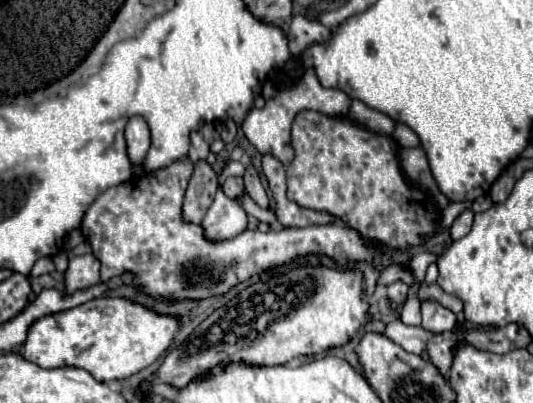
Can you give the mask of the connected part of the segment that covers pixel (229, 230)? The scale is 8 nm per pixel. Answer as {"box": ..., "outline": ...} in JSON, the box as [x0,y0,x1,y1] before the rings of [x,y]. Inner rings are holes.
{"box":[201,188,247,240],"outline":[[[217,188],[215,200],[207,210],[201,226],[209,240],[229,240],[247,228],[247,212],[239,206],[235,198],[227,198],[221,188]]]}

